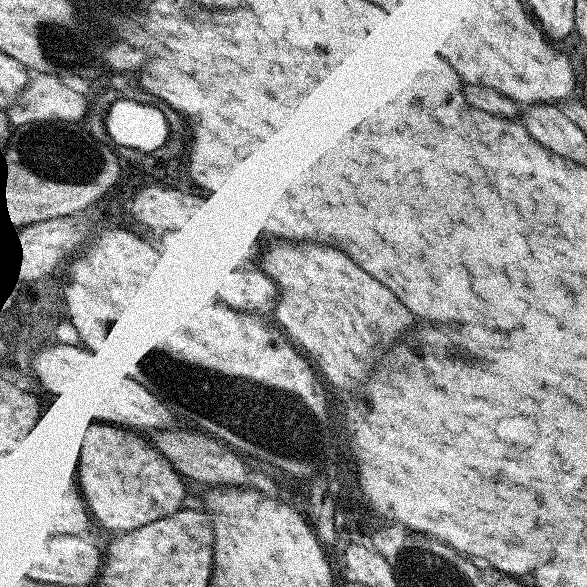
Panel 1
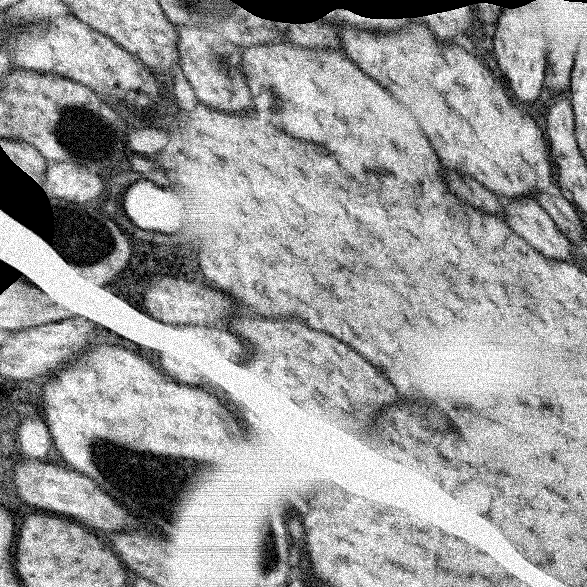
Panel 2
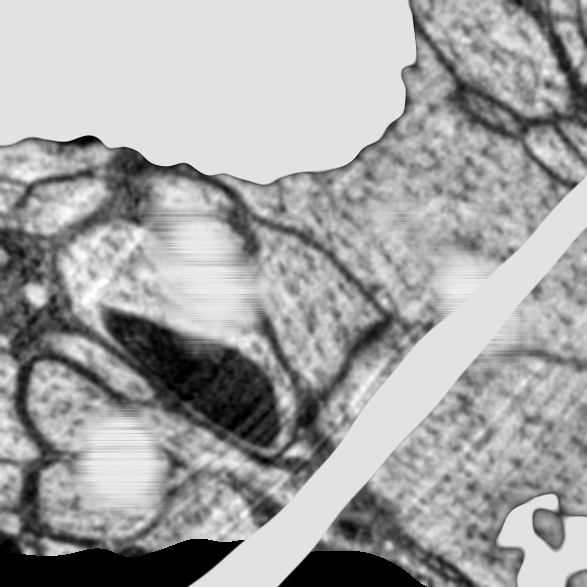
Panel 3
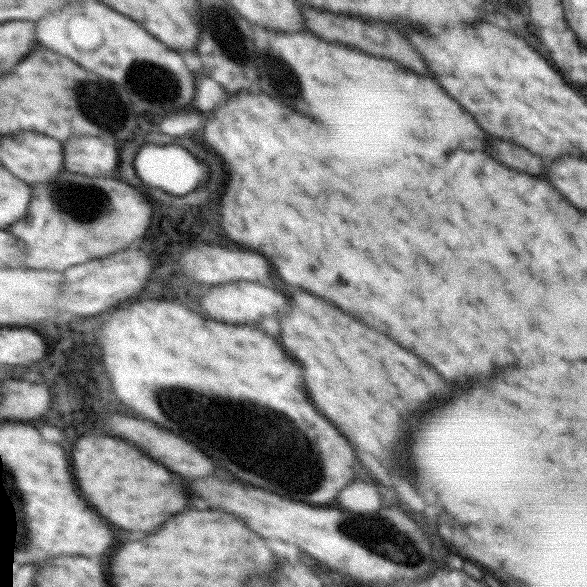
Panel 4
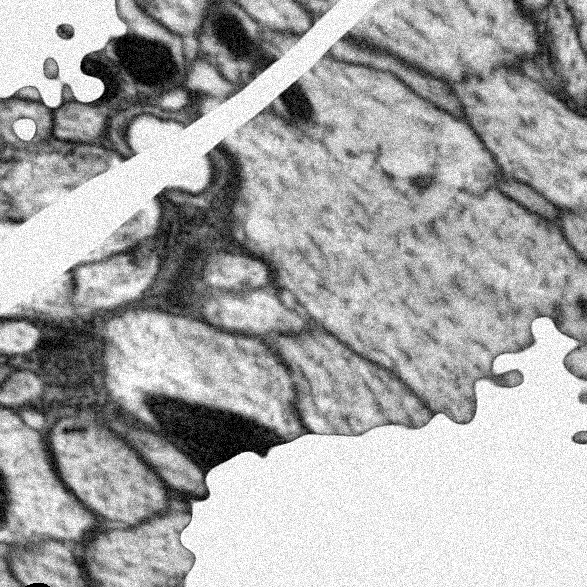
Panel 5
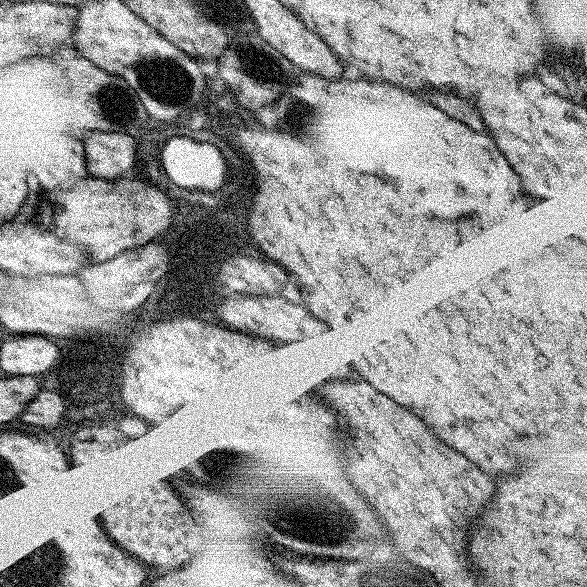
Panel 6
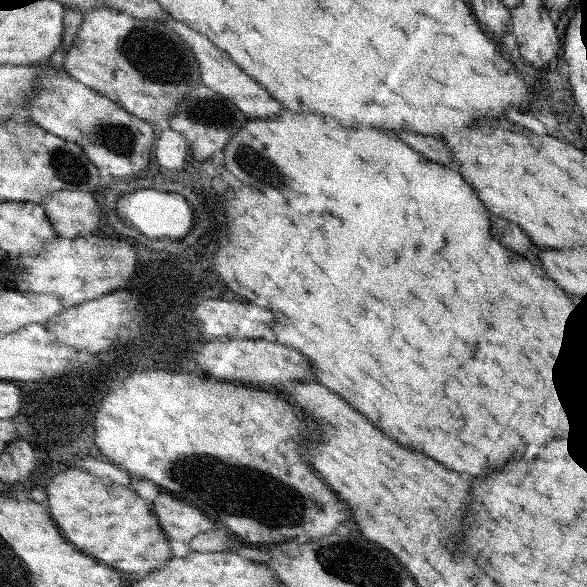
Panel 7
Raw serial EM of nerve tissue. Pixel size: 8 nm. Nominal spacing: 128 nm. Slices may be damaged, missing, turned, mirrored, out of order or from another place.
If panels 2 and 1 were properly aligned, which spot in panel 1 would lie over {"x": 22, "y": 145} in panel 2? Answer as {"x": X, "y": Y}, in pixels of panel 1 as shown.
{"x": 20, "y": 67}

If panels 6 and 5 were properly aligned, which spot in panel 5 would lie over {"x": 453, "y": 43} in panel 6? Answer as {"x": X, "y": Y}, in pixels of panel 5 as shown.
{"x": 465, "y": 53}

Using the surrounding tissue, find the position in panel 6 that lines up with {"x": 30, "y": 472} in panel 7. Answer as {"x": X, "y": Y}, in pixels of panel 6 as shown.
{"x": 71, "y": 427}

